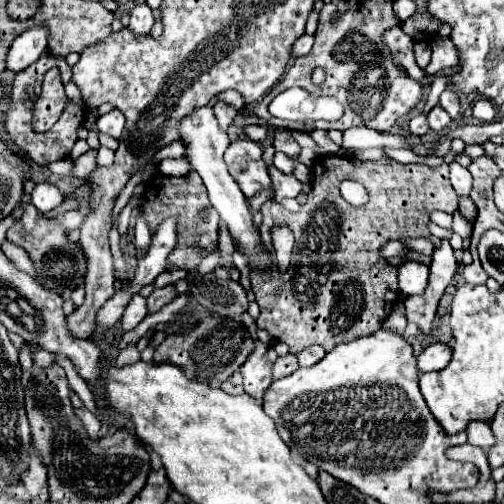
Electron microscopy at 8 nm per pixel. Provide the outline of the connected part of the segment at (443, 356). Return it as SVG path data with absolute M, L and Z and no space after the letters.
M430 344L422 354L418 356L418 368L422 372L432 372L432 370L442 370L452 358L452 348L448 344Z

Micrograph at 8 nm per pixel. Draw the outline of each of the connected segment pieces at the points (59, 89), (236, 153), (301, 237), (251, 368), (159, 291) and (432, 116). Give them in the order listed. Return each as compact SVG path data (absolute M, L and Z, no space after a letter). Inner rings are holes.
M53 67L44 75L42 90L34 106L32 128L38 132L50 130L52 124L60 118L64 104L66 104L64 84L60 78L60 71Z
M240 138L230 142L224 162L228 166L230 176L238 182L244 196L250 200L250 196L258 194L264 188L270 188L270 176L266 170L266 164L262 162L262 148L260 144Z
M320 156L312 170L312 192L298 212L288 212L272 200L262 204L262 240L270 250L270 230L274 226L288 226L296 238L292 264L286 272L270 270L270 276L252 272L252 292L260 306L256 324L276 342L288 344L292 354L314 344L330 352L340 342L352 342L378 332L392 312L394 300L400 298L398 270L380 256L380 248L388 240L430 238L430 214L434 210L454 212L458 208L458 196L450 184L446 164L432 170L394 160L360 162ZM342 180L360 182L368 190L370 200L358 208L350 206L338 190Z
M256 342L252 354L240 366L240 374L244 378L244 390L256 400L262 400L268 384L272 382L272 364L278 354L268 348L270 346L264 342Z
M168 284L164 288L154 288L154 292L146 298L146 306L148 306L148 314L158 312L162 306L166 306L168 302L172 302L176 298L176 288L174 284Z
M434 106L434 108L428 112L430 130L434 130L434 132L442 132L451 121L452 118L448 116L448 112L446 112L444 108L440 108L440 106Z

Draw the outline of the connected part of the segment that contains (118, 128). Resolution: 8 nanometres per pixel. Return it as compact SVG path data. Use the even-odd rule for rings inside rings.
M114 108L114 110L110 110L108 114L100 116L100 118L96 120L96 126L98 126L98 130L104 132L104 134L110 134L110 136L114 136L114 138L120 138L120 134L122 134L122 130L124 130L124 116L122 116L120 110Z

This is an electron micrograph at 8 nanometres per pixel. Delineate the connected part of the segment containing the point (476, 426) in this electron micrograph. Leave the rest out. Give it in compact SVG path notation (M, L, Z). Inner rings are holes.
M470 422L466 426L466 434L468 434L468 442L472 446L478 446L478 448L490 448L490 444L494 444L494 436L492 436L492 430L486 422Z

